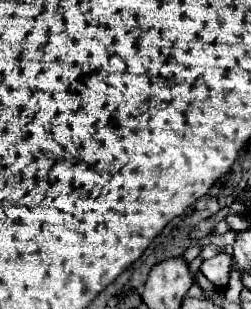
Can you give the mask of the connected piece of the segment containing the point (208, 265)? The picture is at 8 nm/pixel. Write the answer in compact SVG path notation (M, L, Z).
M221 252L211 260L205 260L201 266L205 278L217 288L225 288L229 284L229 270L231 270L231 256L225 252Z

